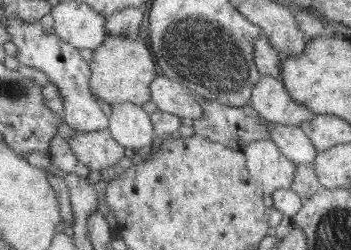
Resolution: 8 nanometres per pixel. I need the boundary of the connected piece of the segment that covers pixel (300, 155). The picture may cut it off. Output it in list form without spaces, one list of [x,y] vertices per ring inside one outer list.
[[[269,122],[268,135],[277,148],[295,164],[312,164],[318,149],[300,126]]]

